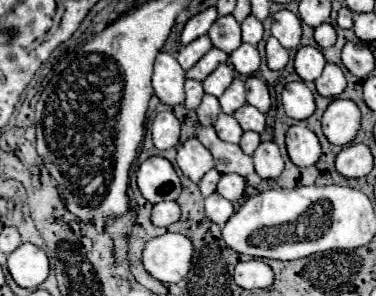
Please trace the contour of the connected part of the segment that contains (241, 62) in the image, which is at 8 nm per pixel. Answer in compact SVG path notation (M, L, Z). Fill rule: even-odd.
M242 43L236 51L232 51L228 55L228 61L232 63L232 67L242 73L242 75L254 75L260 67L260 55L258 55L258 49L254 45L248 45L248 43Z

